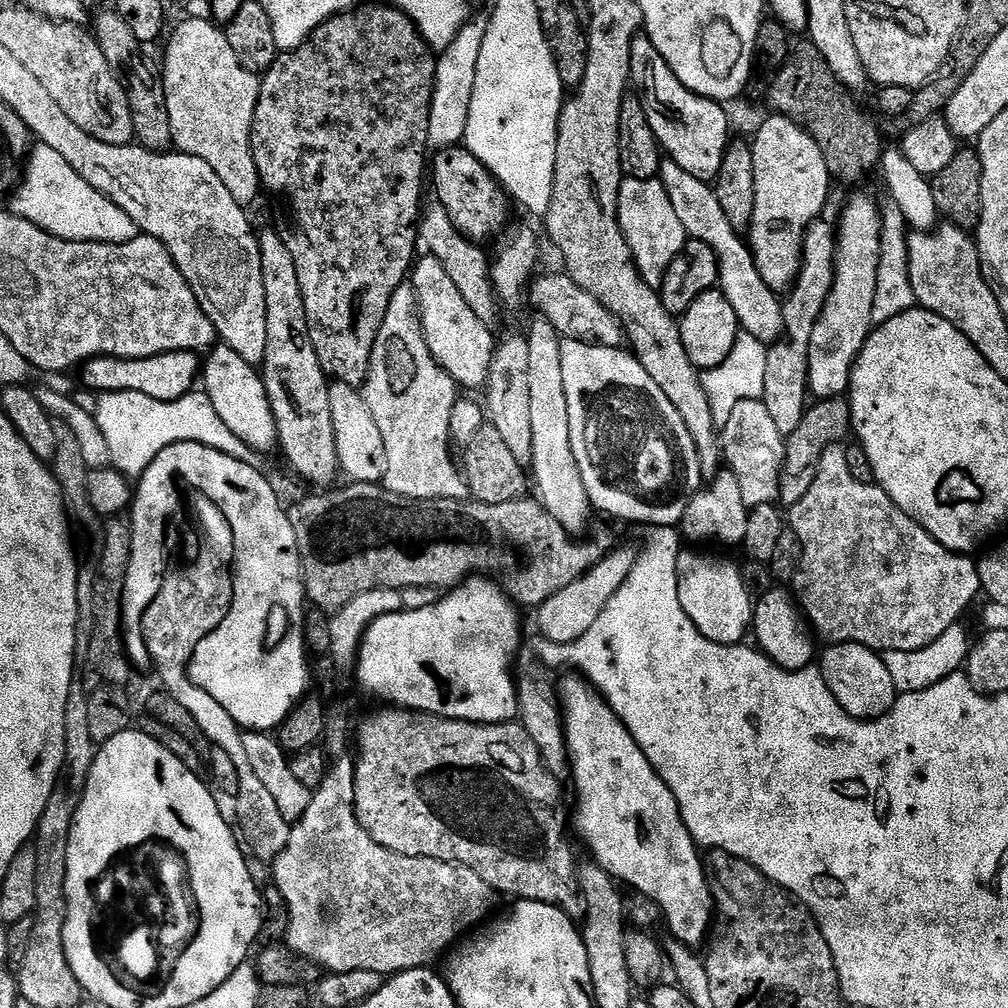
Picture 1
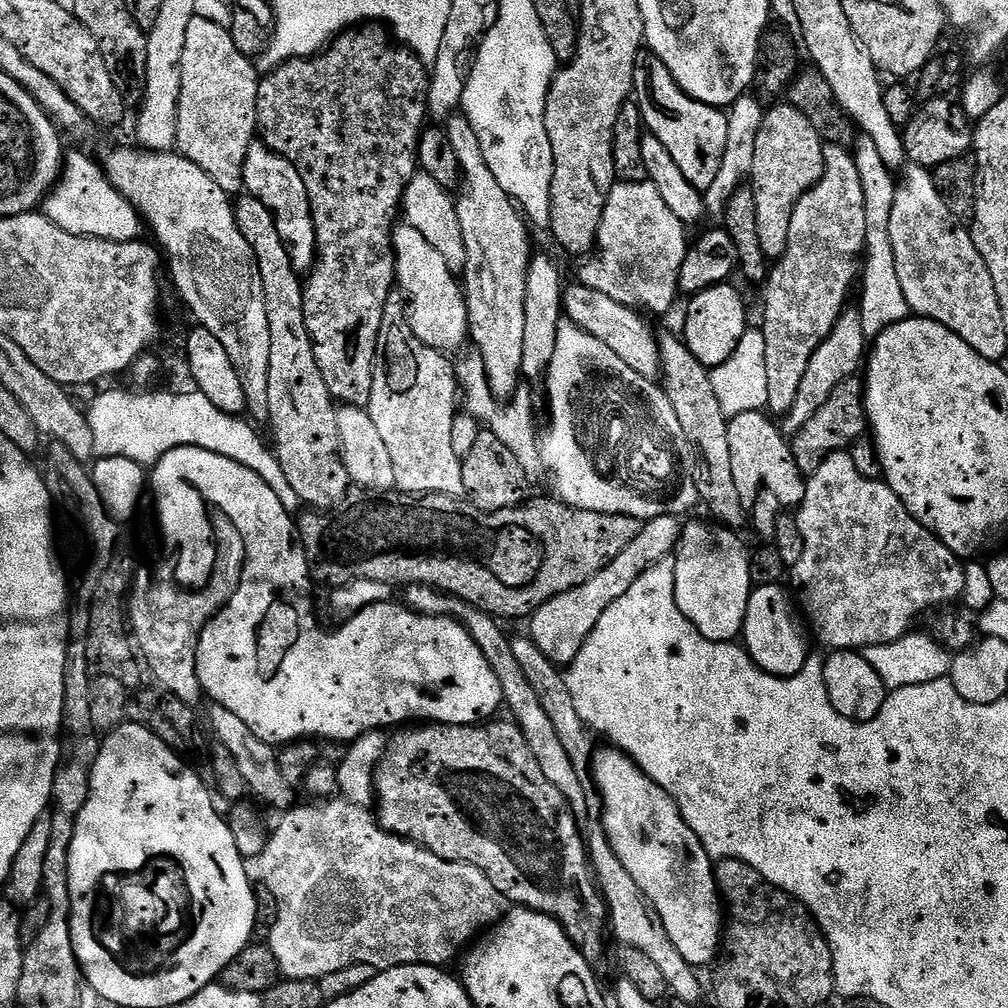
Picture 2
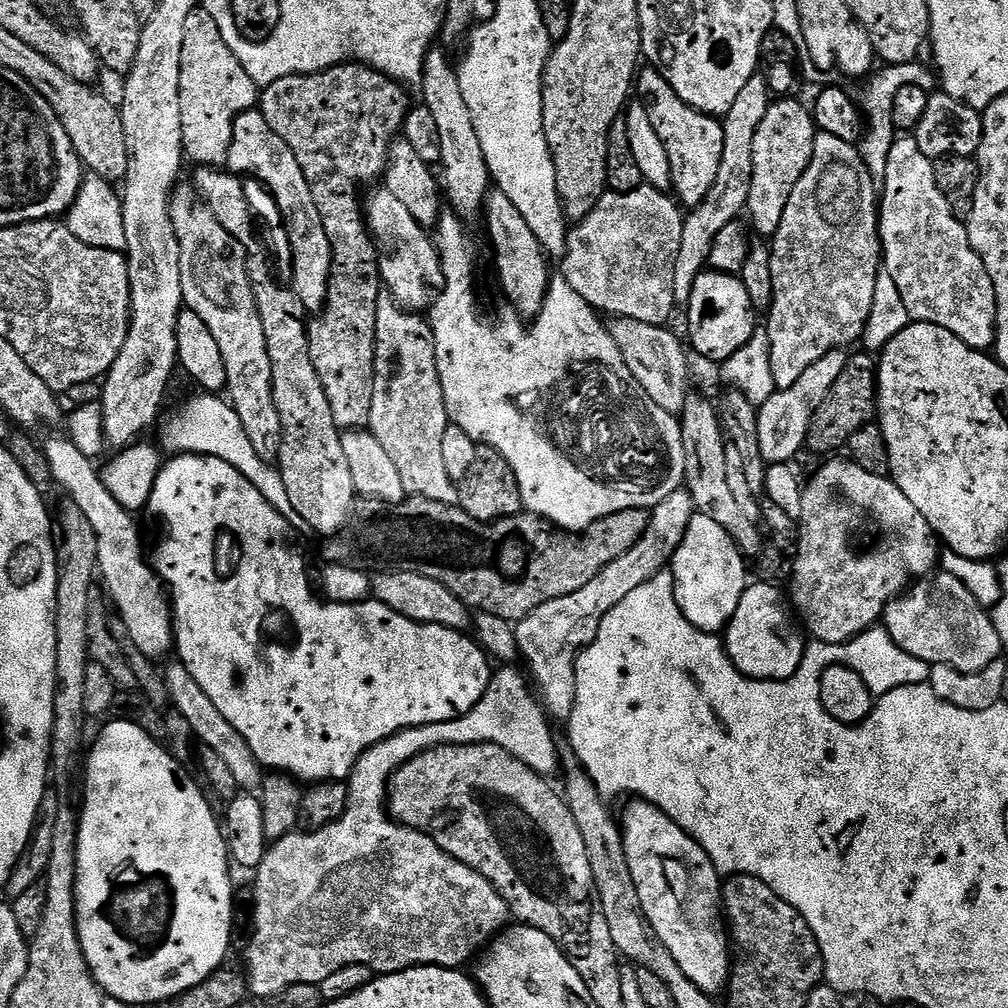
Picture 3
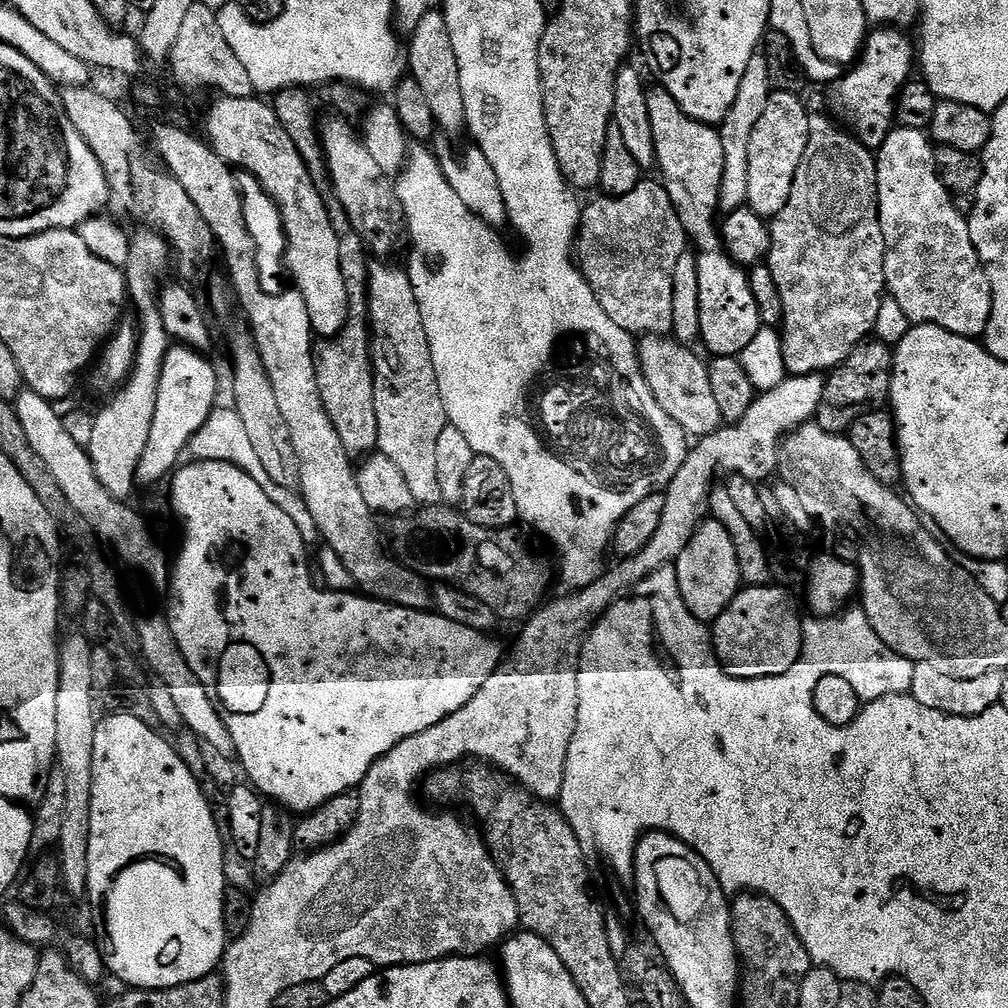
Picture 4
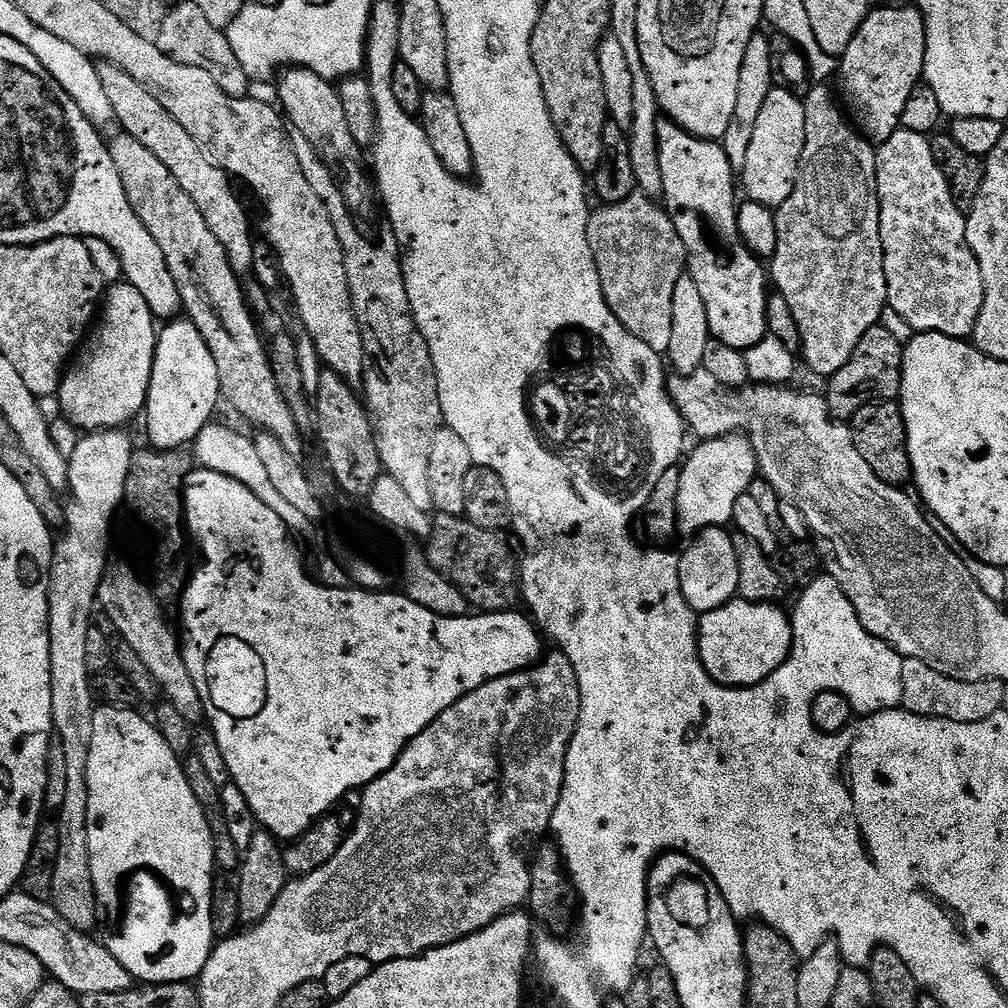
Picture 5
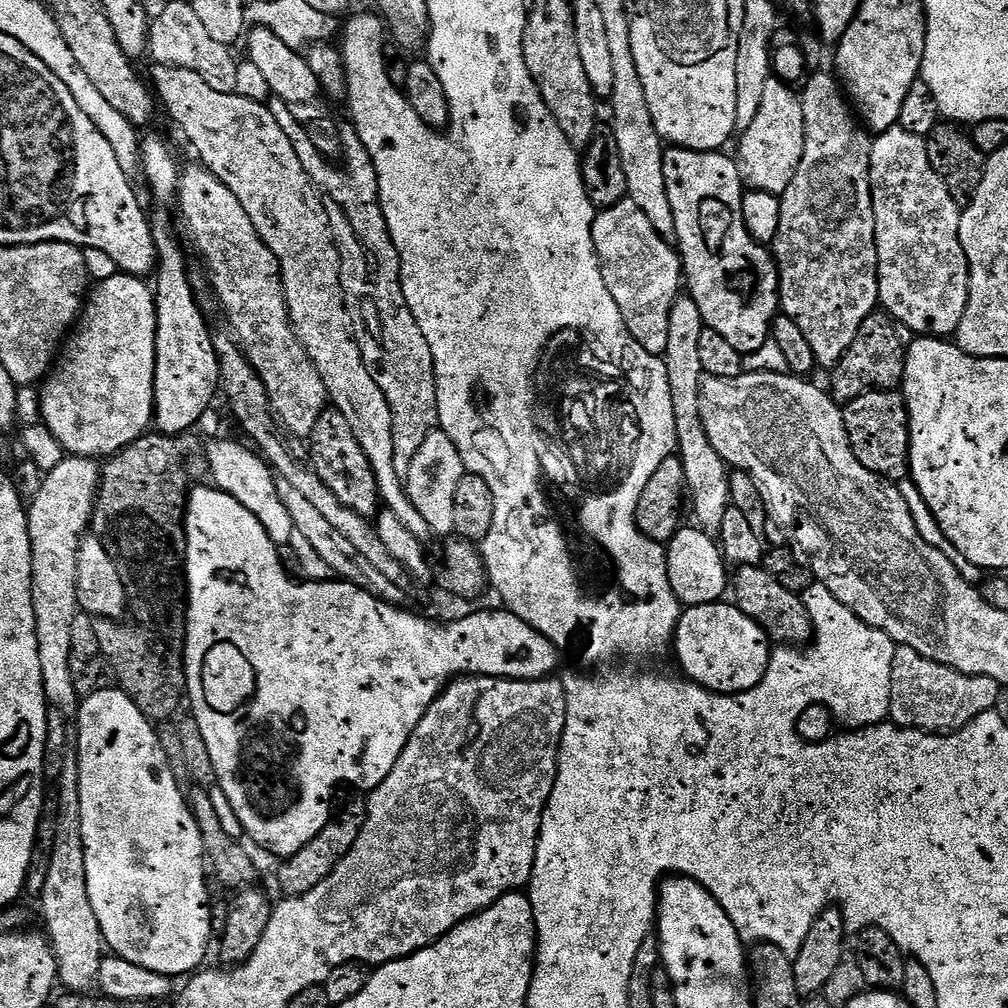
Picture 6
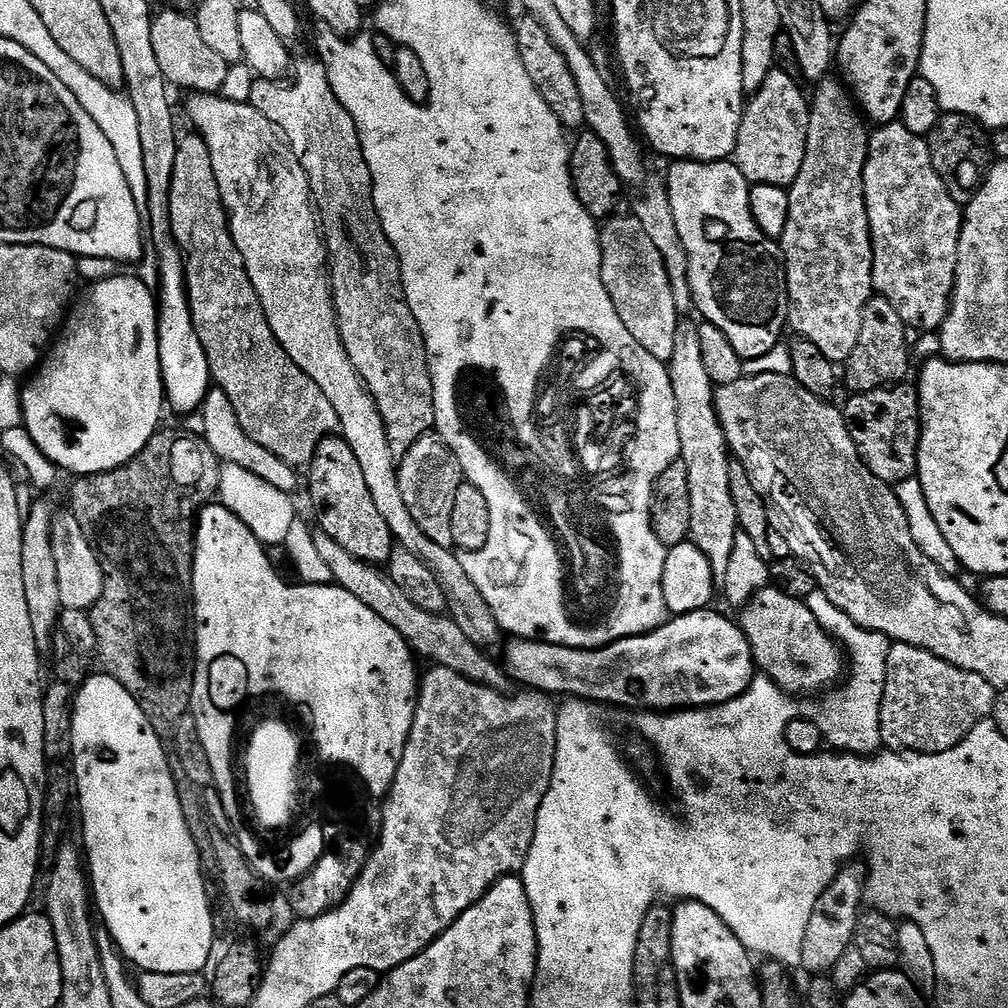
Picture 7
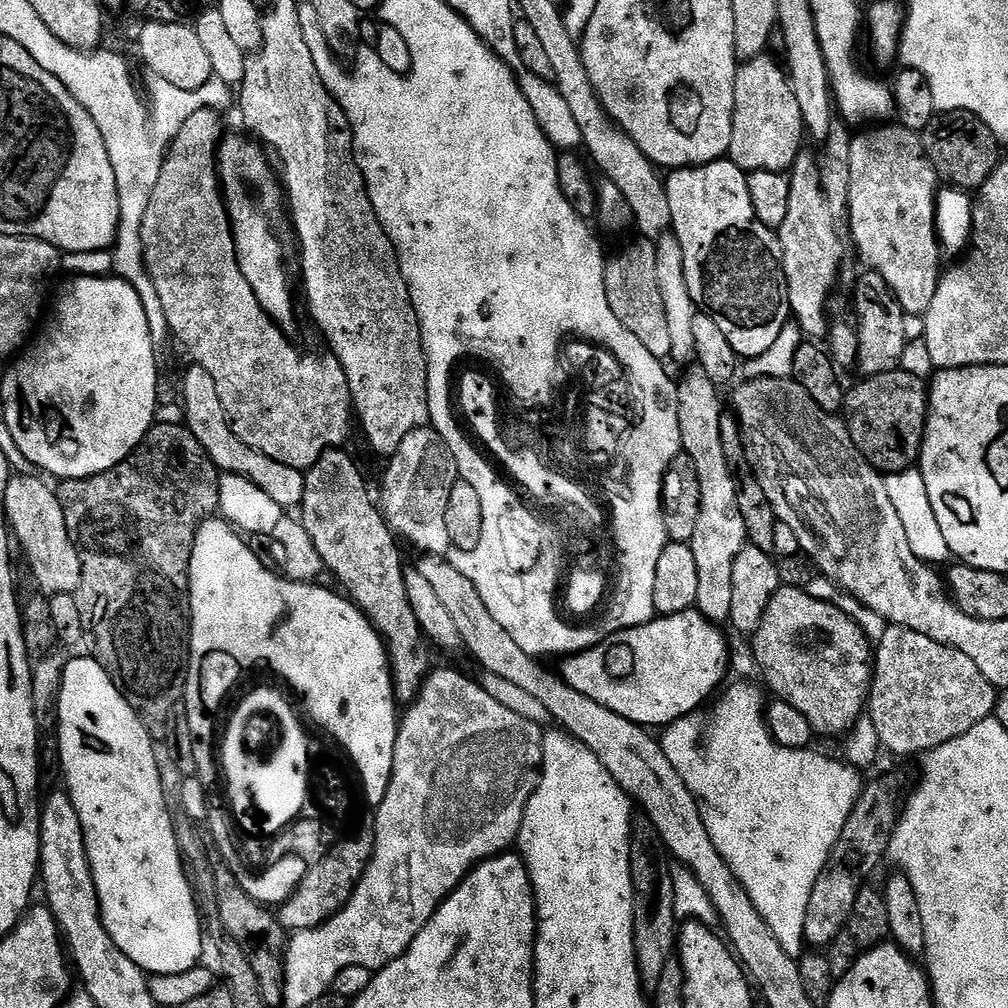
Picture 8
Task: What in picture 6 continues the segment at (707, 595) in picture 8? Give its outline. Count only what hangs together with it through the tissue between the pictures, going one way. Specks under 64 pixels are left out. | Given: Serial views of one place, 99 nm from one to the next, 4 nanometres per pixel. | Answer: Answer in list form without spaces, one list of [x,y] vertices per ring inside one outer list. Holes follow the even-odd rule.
[[[688,294],[677,296],[670,310],[670,338],[666,342],[662,359],[670,382],[670,402],[674,402],[676,447],[682,466],[686,470],[690,504],[691,507],[693,504],[696,510],[695,523],[705,532],[716,534],[719,533],[722,520],[726,518],[726,510],[730,506],[728,494],[730,468],[720,457],[718,450],[714,450],[714,446],[710,444],[710,438],[706,436],[706,426],[702,424],[700,384],[706,373],[702,370],[699,341],[705,326],[702,310],[698,310],[698,302],[694,302]]]

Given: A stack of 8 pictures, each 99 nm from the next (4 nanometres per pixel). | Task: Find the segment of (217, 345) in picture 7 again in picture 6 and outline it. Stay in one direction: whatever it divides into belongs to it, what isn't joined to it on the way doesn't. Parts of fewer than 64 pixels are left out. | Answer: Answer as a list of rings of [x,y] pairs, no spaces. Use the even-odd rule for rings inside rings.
[[[193,162],[181,171],[176,202],[204,259],[212,292],[232,327],[228,327],[231,335],[264,383],[276,420],[293,437],[311,437],[314,422],[329,403],[328,391],[292,331],[273,251],[262,242],[238,198],[204,165]]]

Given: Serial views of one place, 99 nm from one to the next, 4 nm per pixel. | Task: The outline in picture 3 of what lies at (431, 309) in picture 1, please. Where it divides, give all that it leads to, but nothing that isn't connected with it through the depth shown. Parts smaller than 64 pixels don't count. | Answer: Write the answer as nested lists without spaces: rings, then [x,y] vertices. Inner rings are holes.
[[[383,186],[377,187],[372,197],[366,200],[366,219],[368,221],[368,233],[372,235],[372,240],[376,244],[376,254],[380,258],[380,279],[383,287],[386,289],[387,295],[396,299],[396,303],[401,308],[405,308],[408,312],[417,314],[423,313],[425,310],[431,309],[432,301],[438,295],[438,289],[444,283],[444,271],[440,265],[440,251],[436,248],[435,239],[426,233],[425,225],[419,224],[414,218],[414,214],[410,214],[410,210],[406,210],[403,202],[398,202],[398,198],[394,198],[394,194],[390,194],[390,190]]]

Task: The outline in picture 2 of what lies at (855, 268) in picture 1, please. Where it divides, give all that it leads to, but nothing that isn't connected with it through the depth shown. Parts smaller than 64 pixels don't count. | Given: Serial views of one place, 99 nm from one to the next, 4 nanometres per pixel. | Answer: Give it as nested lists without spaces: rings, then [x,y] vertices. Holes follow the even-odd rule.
[[[845,310],[840,315],[834,330],[830,330],[828,337],[814,350],[814,358],[810,358],[810,366],[806,366],[806,374],[802,374],[802,386],[798,386],[798,398],[794,400],[794,406],[783,417],[782,428],[785,433],[794,434],[822,410],[826,398],[834,394],[838,382],[846,382],[846,378],[857,375],[861,371],[866,360],[866,339],[863,334],[862,318],[859,311]]]

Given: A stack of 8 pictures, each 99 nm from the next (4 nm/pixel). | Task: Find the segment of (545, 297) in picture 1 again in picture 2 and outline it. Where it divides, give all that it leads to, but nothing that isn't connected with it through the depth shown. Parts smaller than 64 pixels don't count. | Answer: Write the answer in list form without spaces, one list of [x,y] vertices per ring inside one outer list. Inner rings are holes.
[[[570,283],[564,289],[562,312],[571,323],[576,324],[586,334],[598,338],[609,350],[614,350],[630,370],[643,380],[655,381],[661,375],[660,342],[658,332],[647,324],[645,317],[630,306],[622,306],[622,302],[614,302],[606,294],[598,294],[598,290],[590,290],[585,284]]]

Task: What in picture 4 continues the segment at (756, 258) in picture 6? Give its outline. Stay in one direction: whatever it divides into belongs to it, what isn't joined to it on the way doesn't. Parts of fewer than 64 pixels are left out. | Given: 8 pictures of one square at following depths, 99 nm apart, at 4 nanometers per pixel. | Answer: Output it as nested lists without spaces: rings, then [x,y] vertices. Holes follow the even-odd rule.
[[[653,86],[653,88],[647,89],[646,110],[650,112],[650,130],[654,134],[655,167],[660,168],[661,174],[664,175],[662,183],[666,194],[670,194],[670,202],[674,206],[674,210],[678,210],[678,222],[682,222],[684,233],[694,245],[697,255],[700,340],[712,351],[713,357],[739,357],[740,352],[746,350],[746,346],[750,346],[754,334],[758,334],[762,325],[758,314],[758,304],[754,302],[754,294],[750,290],[748,272],[728,257],[728,253],[724,251],[724,244],[720,241],[718,209],[720,207],[722,170],[724,169],[722,138],[713,125],[703,124],[685,114],[665,88]]]

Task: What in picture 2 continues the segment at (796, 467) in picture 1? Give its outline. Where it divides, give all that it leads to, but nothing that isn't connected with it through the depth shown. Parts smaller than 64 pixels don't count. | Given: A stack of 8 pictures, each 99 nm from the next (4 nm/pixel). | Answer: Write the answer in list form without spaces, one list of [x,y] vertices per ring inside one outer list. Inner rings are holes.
[[[859,375],[846,378],[846,382],[838,382],[834,394],[826,398],[822,410],[818,410],[818,414],[814,414],[814,418],[810,418],[810,422],[806,422],[806,426],[802,426],[802,430],[791,437],[794,462],[798,462],[801,474],[816,472],[831,452],[848,450],[857,439],[865,435],[869,423],[868,412],[864,409],[864,386],[865,381]]]

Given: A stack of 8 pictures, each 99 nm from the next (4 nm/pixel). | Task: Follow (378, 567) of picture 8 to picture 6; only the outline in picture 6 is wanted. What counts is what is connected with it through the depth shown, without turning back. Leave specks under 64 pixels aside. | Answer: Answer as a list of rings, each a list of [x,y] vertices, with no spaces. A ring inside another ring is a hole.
[[[325,410],[318,422],[314,422],[310,449],[313,470],[337,495],[338,502],[362,516],[375,517],[382,504],[378,482],[374,478],[374,470],[370,470],[370,462],[362,452],[362,446],[358,446],[358,438],[354,438],[354,430],[350,430],[350,422],[346,422],[340,412]]]

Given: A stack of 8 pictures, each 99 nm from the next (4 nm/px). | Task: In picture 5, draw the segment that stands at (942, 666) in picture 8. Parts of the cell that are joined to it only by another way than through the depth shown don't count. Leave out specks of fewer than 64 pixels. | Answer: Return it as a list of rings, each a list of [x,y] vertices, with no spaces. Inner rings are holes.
[[[905,659],[902,666],[903,711],[913,712],[919,716],[933,716],[939,720],[963,724],[982,722],[1005,707],[1004,688],[1006,684],[1003,680],[955,680],[946,674],[938,674],[938,670],[930,670],[930,666],[921,660]]]

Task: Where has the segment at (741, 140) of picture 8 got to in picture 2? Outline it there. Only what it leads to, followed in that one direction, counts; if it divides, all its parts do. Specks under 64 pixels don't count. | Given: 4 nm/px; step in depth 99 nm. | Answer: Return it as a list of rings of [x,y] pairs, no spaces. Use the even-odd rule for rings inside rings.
[[[776,102],[765,111],[762,130],[758,130],[758,142],[754,146],[750,185],[754,203],[758,205],[758,238],[762,238],[762,250],[769,261],[775,262],[783,255],[790,238],[794,206],[822,178],[825,147],[825,141],[802,110],[787,102]]]

